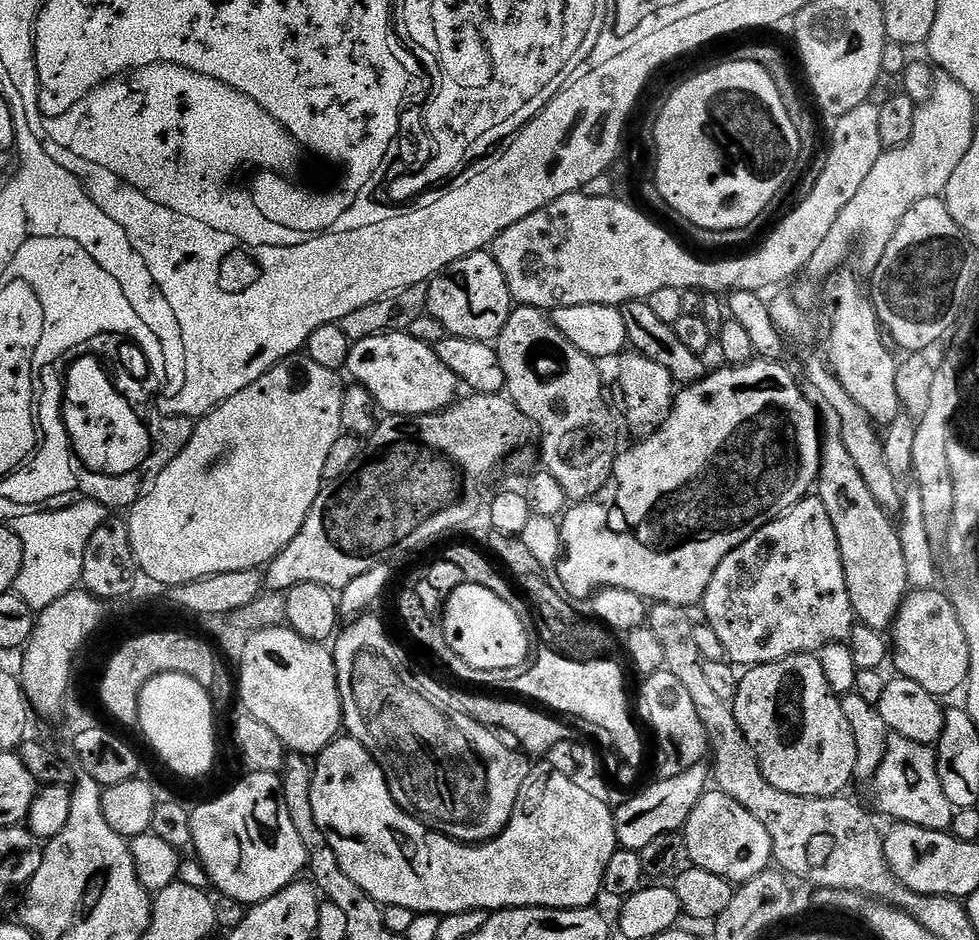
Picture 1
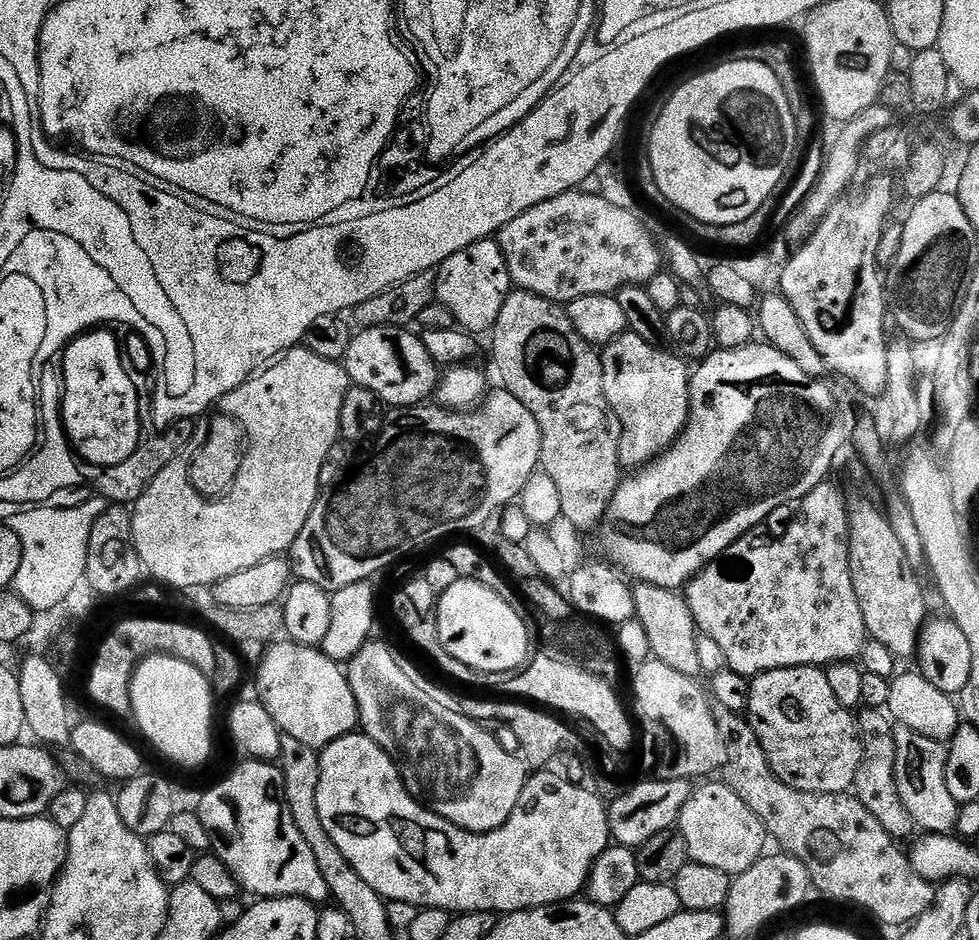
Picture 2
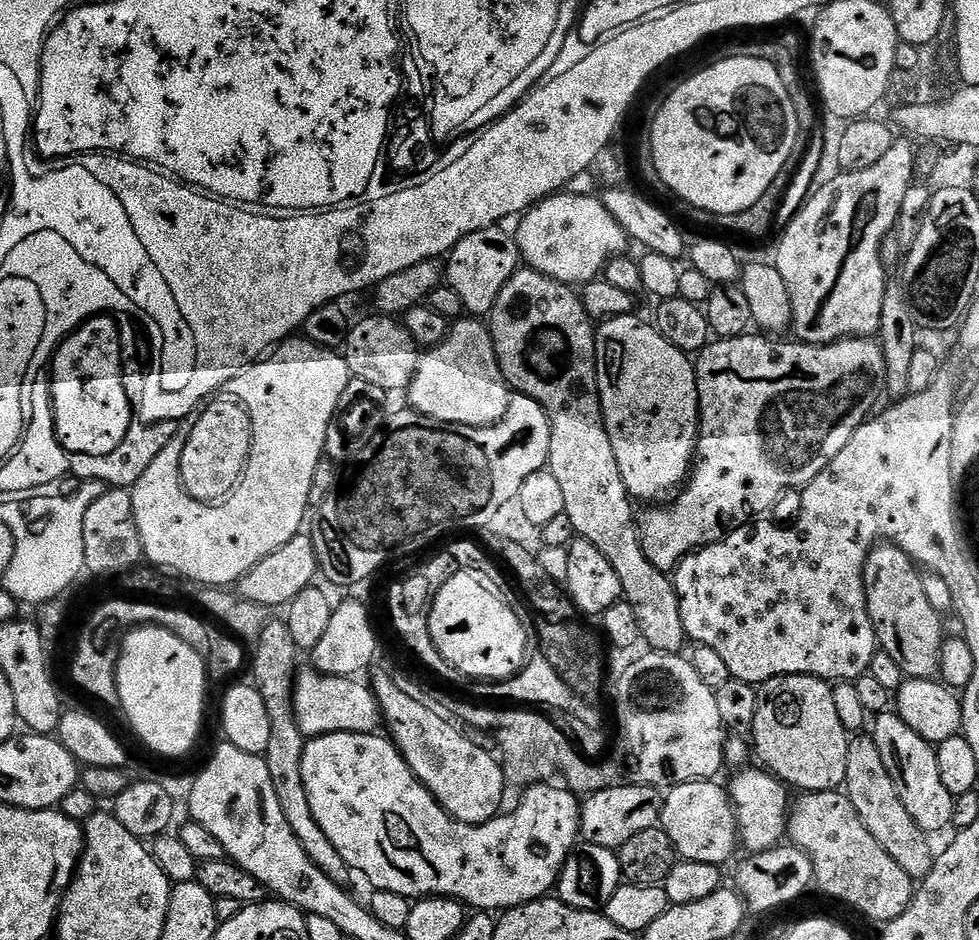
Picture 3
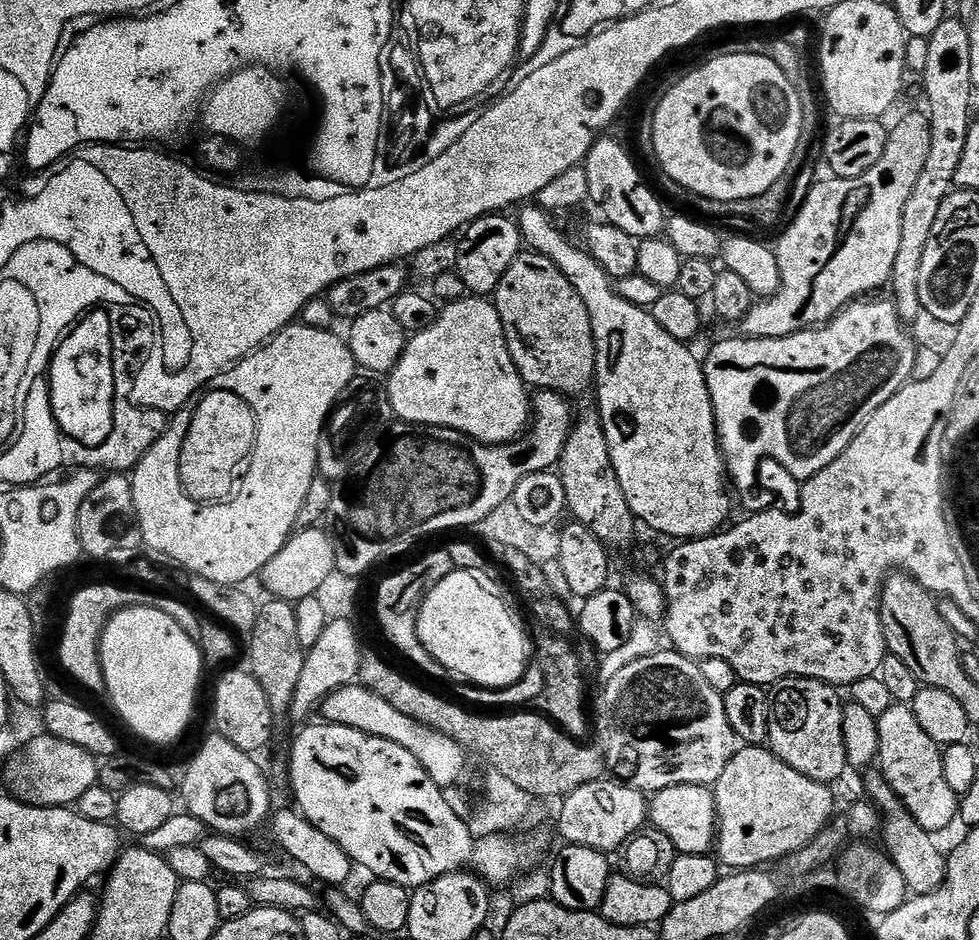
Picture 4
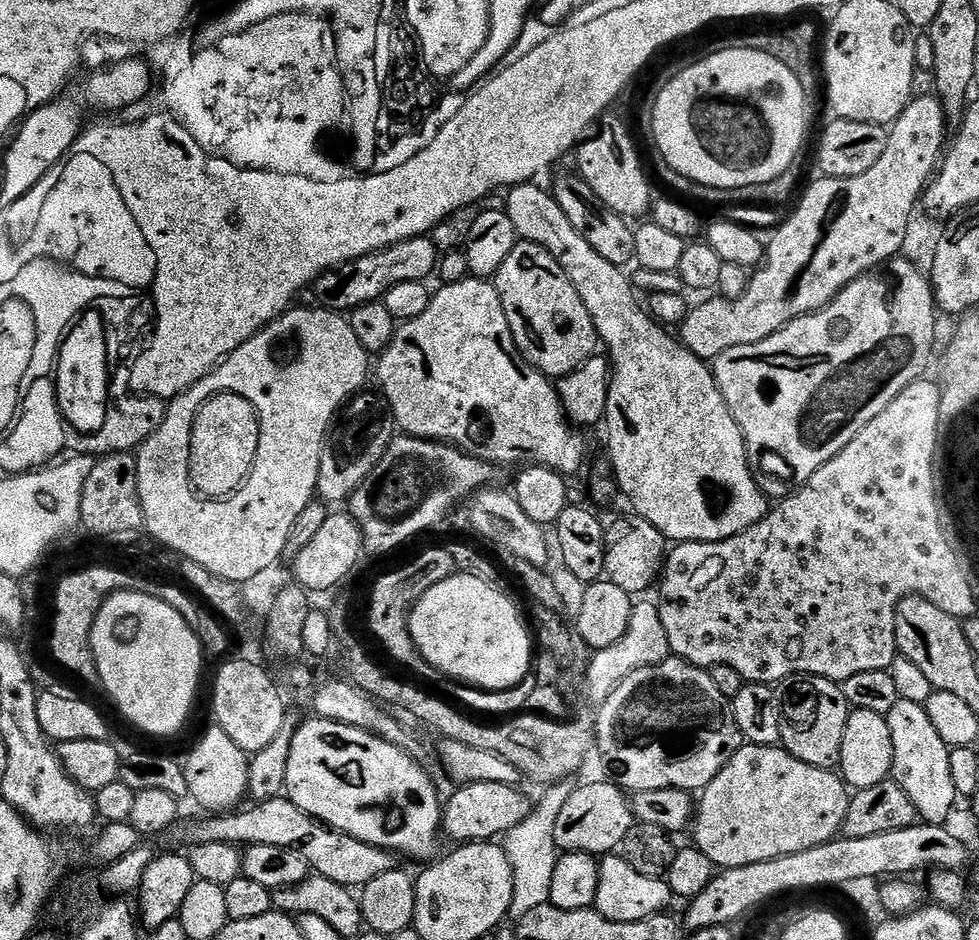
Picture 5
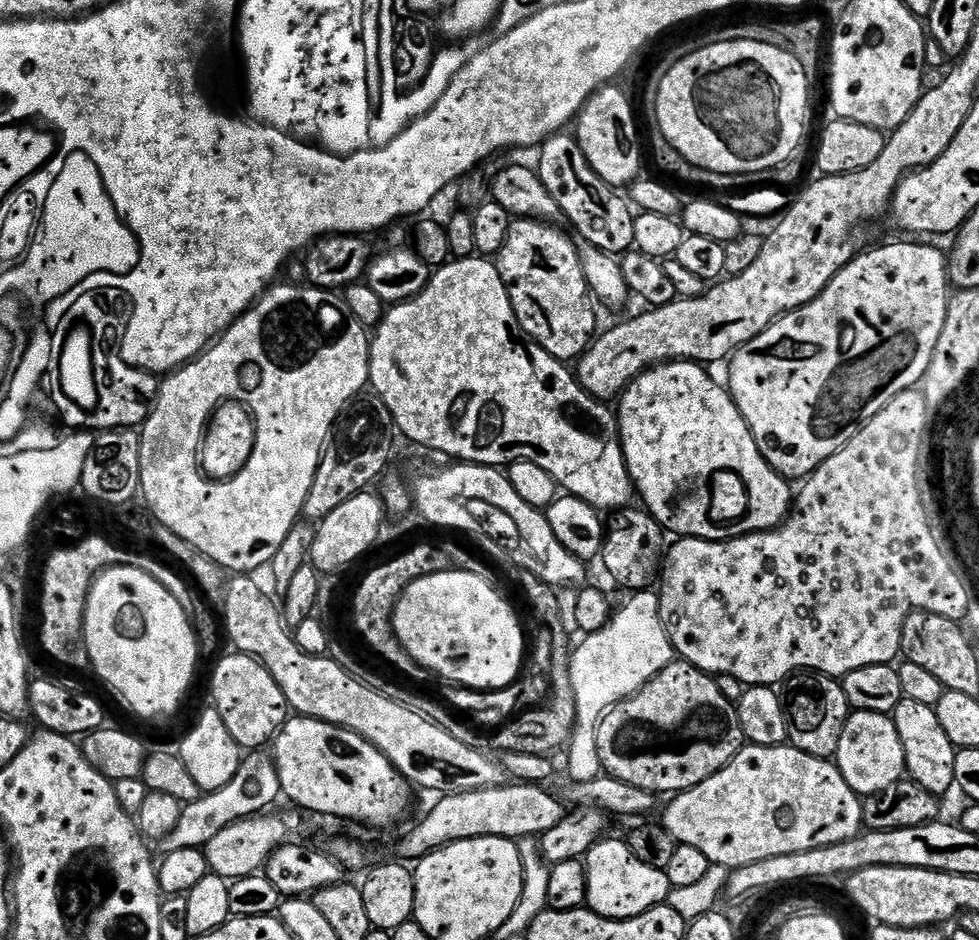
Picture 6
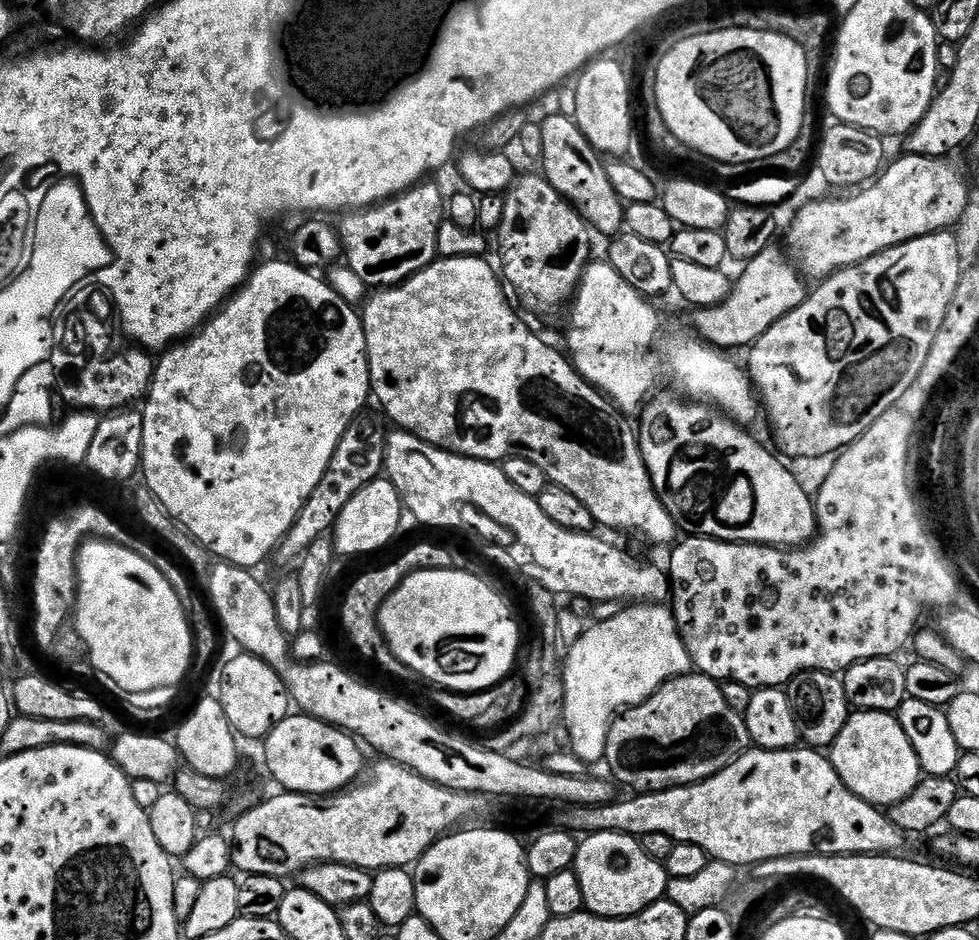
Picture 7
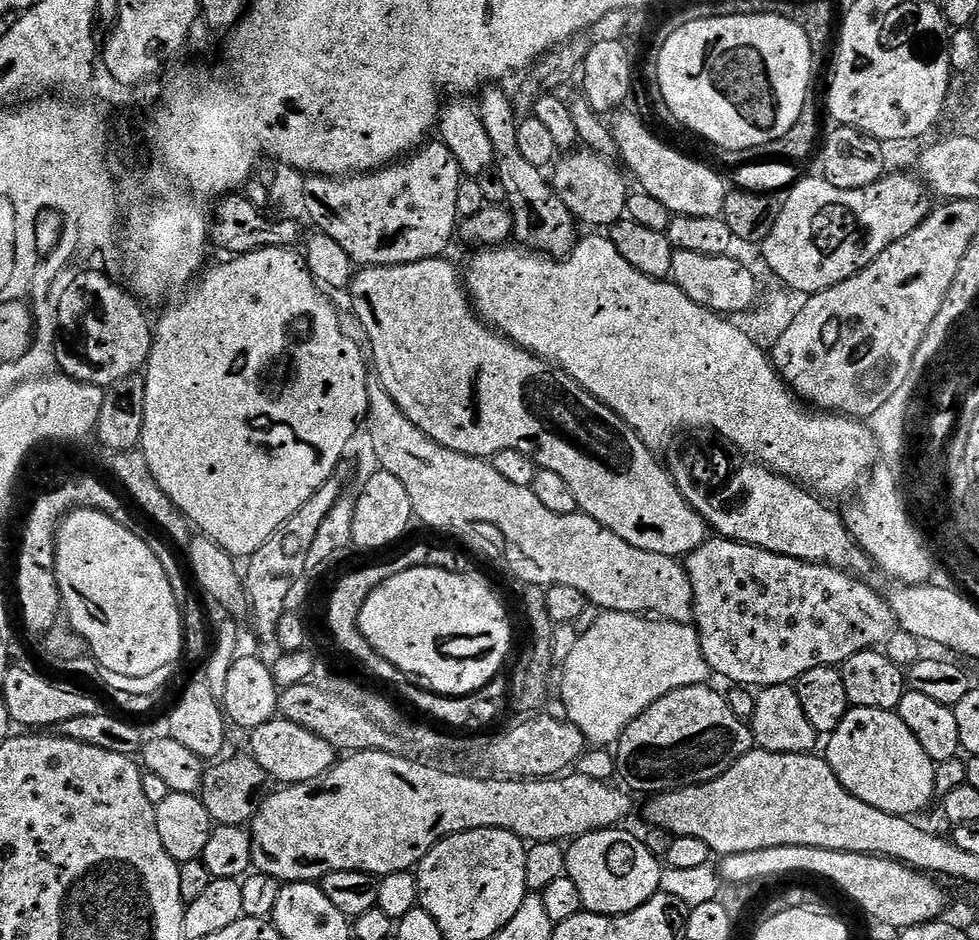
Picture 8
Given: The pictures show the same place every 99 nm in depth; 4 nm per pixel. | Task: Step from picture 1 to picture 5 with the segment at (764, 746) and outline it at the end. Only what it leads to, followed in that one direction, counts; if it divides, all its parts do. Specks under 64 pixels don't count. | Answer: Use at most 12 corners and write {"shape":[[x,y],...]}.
{"shape":[[809,676],[782,708],[780,744],[835,769],[850,711],[840,684]]}

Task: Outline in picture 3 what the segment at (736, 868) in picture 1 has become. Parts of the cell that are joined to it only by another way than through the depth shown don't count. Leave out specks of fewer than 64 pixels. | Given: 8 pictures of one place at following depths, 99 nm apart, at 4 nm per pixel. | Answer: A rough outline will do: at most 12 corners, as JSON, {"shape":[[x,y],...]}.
{"shape":[[715,779],[667,789],[659,827],[680,860],[727,865],[736,809]]}

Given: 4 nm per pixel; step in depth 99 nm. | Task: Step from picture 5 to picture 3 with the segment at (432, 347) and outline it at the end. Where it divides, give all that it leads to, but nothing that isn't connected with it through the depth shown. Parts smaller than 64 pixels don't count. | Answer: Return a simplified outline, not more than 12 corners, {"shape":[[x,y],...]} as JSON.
{"shape":[[461,318],[427,349],[411,411],[488,428],[510,385],[489,325]]}

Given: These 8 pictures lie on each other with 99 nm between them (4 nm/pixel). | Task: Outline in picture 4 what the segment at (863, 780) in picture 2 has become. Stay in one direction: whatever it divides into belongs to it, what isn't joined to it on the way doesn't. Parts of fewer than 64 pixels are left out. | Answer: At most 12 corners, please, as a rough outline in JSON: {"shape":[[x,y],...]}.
{"shape":[[879,771],[865,795],[881,812],[883,849],[913,895],[940,888],[947,855]]}

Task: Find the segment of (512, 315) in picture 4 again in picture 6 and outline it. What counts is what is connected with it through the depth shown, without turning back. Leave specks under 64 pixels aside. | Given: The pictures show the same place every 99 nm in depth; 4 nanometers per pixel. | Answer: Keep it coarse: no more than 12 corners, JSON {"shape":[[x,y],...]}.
{"shape":[[516,218],[494,263],[522,330],[579,360],[598,327],[577,245]]}

